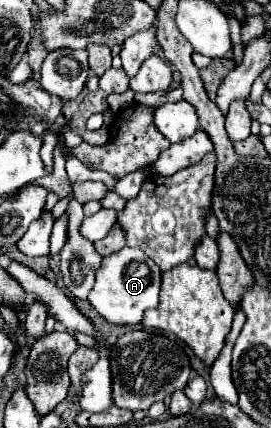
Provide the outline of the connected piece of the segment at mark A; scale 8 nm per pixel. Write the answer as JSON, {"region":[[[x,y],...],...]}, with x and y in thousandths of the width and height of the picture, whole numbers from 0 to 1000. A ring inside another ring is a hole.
{"region":[[[461,575],[410,598],[387,598],[365,631],[343,678],[328,682],[328,706],[343,720],[417,757],[520,757],[528,729],[587,710],[587,668],[594,631],[587,621],[513,579]]]}

